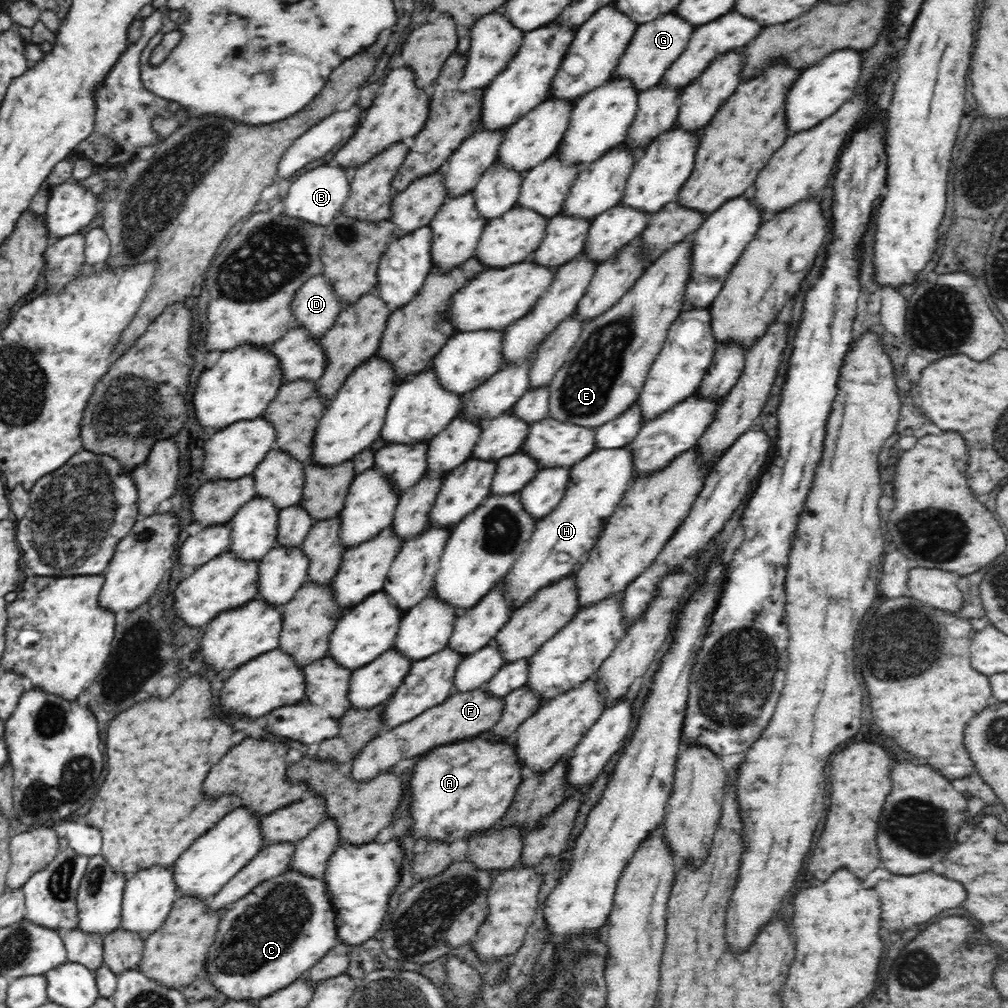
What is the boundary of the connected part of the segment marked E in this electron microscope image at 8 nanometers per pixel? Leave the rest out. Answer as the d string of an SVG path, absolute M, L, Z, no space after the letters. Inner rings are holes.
M690 237L668 247L614 306L583 324L566 362L550 381L550 416L596 429L637 402L668 329L684 310L686 288L692 280L692 256Z

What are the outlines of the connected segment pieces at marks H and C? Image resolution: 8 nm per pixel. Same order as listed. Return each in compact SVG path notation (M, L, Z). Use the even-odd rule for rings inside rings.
M628 445L599 447L571 466L564 498L550 514L537 521L527 547L502 580L507 584L509 600L515 600L514 611L534 599L542 588L576 571L595 547L607 520L614 514L633 478L634 454Z
M287 869L252 887L246 895L236 899L229 909L224 910L217 936L207 954L204 974L227 999L257 1002L305 976L319 958L338 944L336 922L336 909L328 895L328 883L324 876L316 877L297 869Z

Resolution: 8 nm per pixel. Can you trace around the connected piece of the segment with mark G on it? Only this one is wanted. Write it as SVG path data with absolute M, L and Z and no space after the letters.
M668 11L658 18L651 19L650 22L638 25L637 32L634 33L625 53L621 56L621 60L618 61L612 77L629 77L636 85L639 94L656 86L660 83L659 80L665 70L684 52L690 37L693 36L694 29L696 26L682 17L678 11Z

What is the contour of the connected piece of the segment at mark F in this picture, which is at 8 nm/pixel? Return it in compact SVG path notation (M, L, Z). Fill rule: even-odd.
M483 687L452 692L444 702L423 711L408 722L381 732L367 742L366 746L350 761L354 777L372 779L380 771L396 766L400 760L406 760L412 756L423 756L428 751L434 750L436 746L442 746L443 743L452 743L472 735L482 734L482 731L491 729L502 718L505 708L504 698L488 693Z

